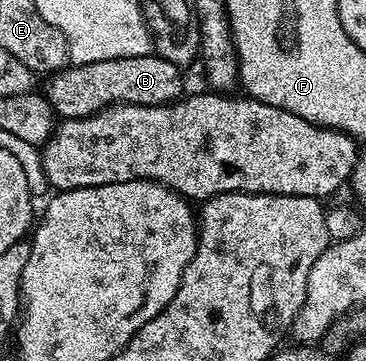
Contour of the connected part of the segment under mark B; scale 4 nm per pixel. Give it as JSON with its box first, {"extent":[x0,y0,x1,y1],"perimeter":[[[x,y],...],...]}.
{"extent":[46,53,185,120],"perimeter":[[[149,53],[138,57],[122,57],[110,61],[72,63],[55,72],[46,88],[50,105],[61,120],[81,119],[96,115],[117,103],[162,107],[175,103],[185,94],[182,69],[177,63],[166,61],[160,55]]]}

